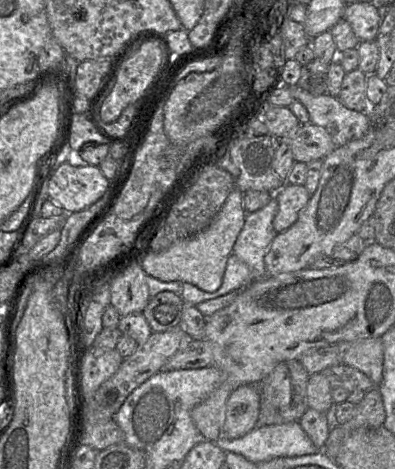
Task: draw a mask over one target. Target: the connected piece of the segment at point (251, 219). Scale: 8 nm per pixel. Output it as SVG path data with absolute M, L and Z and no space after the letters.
M273 195L266 206L246 214L244 226L233 246L232 253L252 271L252 282L266 276L264 258L278 234L273 227L277 211L278 201Z

